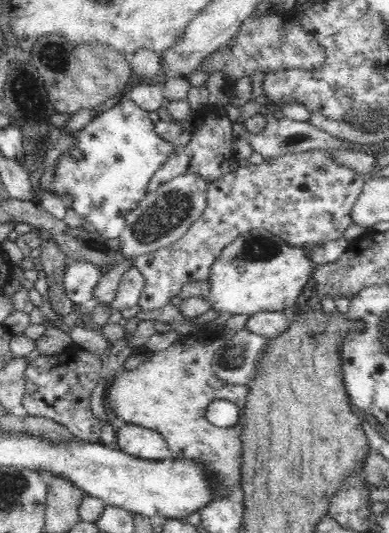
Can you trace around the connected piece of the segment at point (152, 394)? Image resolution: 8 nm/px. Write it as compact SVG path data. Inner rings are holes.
M193 335L180 336L166 350L145 350L145 360L134 370L124 372L112 380L108 389L108 407L124 423L139 425L161 434L169 445L172 459L203 464L213 476L215 498L226 498L235 487L242 485L242 423L249 385L226 384L212 368L212 357L226 343L225 336L197 341ZM225 399L239 407L239 423L233 427L217 428L206 419L206 411L213 401Z

